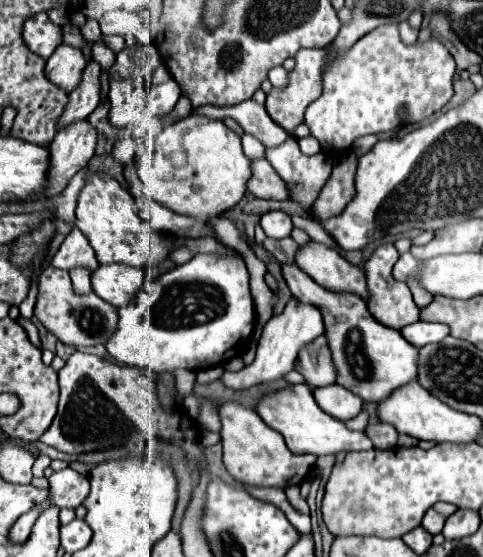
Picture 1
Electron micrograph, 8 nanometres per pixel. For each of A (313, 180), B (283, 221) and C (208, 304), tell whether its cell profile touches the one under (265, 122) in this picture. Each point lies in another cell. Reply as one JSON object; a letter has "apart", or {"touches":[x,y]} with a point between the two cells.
{"A":{"touches":[278,144]},"B":"apart","C":"apart"}

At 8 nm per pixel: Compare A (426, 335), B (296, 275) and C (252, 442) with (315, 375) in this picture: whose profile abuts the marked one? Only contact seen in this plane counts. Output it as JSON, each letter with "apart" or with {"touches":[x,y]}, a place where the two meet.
{"A":"apart","B":{"touches":[331,356]},"C":"apart"}

